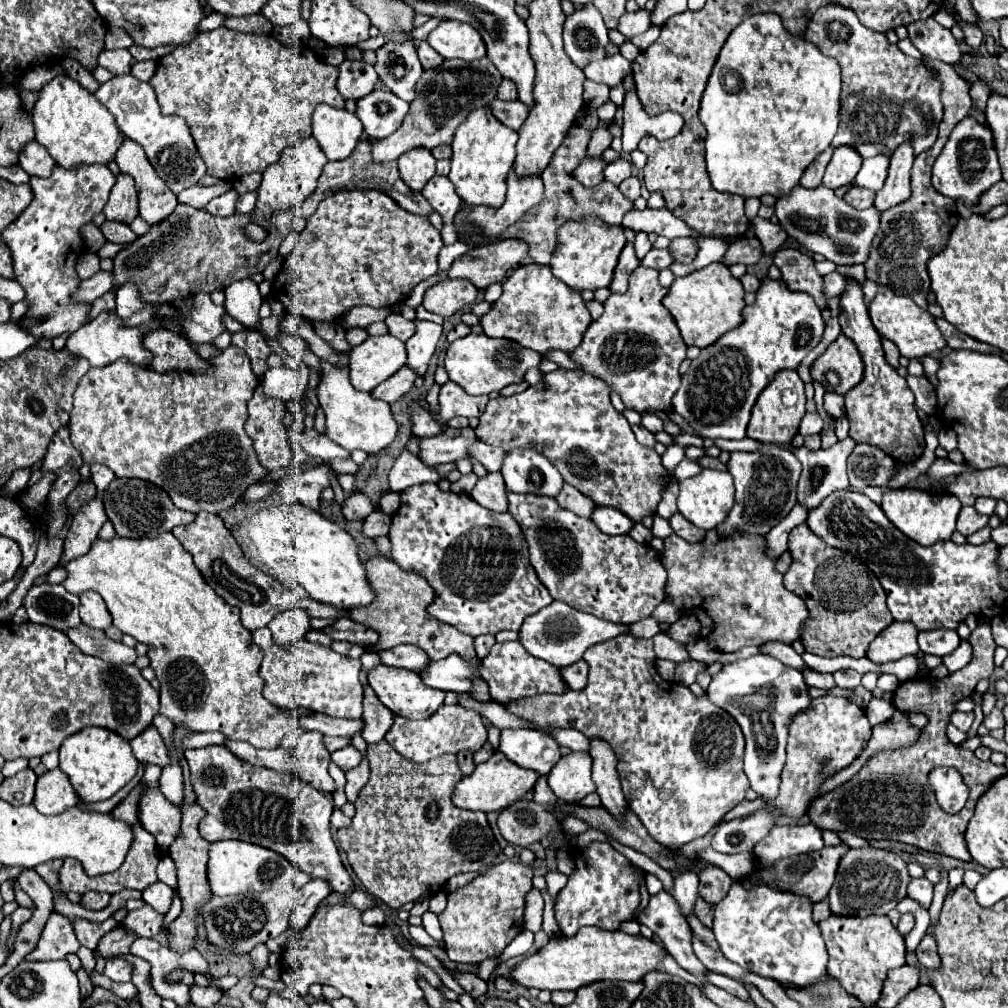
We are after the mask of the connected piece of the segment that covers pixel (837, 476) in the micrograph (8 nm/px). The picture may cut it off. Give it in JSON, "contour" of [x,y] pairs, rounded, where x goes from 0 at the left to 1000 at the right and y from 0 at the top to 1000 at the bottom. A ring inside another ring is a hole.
{"contour":[[[839,434],[837,438],[831,438],[829,441],[825,441],[823,445],[812,445],[812,447],[804,447],[798,441],[796,443],[788,443],[788,441],[780,441],[796,459],[796,471],[792,477],[792,497],[794,499],[802,499],[802,505],[810,503],[810,499],[815,499],[817,493],[821,493],[825,487],[831,485],[841,485],[843,477],[841,477],[841,469],[839,469],[839,457],[845,449],[845,445],[849,443],[849,439]]]}

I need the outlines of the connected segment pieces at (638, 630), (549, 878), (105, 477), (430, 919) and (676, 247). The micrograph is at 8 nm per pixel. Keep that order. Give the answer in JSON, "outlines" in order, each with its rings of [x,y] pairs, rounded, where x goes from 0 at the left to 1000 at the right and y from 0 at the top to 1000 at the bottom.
{"outlines":[[[[643,612],[643,614],[637,614],[637,616],[631,616],[631,618],[623,620],[623,628],[631,630],[631,632],[647,634],[651,628],[655,628],[655,620],[647,612]]],[[[544,864],[540,870],[542,870],[542,878],[544,878],[544,884],[546,884],[548,890],[552,890],[552,884],[556,884],[556,880],[560,880],[560,876],[563,872],[556,864]]],[[[91,461],[89,467],[91,467],[91,477],[97,483],[97,487],[103,487],[115,475],[115,471],[105,461]]],[[[423,904],[421,908],[419,908],[419,918],[421,918],[421,922],[423,922],[423,926],[427,928],[427,930],[431,930],[431,932],[438,932],[438,922],[437,922],[437,914],[435,914],[435,908],[433,906],[429,906],[429,904]]],[[[671,235],[663,243],[665,253],[669,255],[669,261],[687,261],[690,255],[690,241],[685,235]]]]}

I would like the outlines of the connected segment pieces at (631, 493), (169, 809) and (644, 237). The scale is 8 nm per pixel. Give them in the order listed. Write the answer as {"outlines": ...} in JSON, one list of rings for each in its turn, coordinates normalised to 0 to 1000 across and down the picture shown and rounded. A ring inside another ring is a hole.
{"outlines":[[[[554,366],[538,380],[516,392],[486,396],[472,424],[474,436],[500,447],[530,445],[546,455],[558,475],[585,493],[591,501],[603,501],[621,509],[627,517],[647,511],[661,479],[669,475],[655,461],[655,451],[637,443],[625,420],[607,400],[603,382],[577,368]]],[[[143,757],[141,775],[147,779],[147,783],[143,787],[143,793],[139,793],[139,814],[143,816],[145,824],[155,830],[157,840],[165,846],[169,842],[169,836],[179,828],[181,807],[177,801],[171,801],[167,795],[163,795],[163,789],[159,789],[159,765],[161,763],[157,759]]],[[[631,229],[631,239],[629,239],[629,245],[631,245],[631,253],[633,257],[637,257],[643,249],[645,249],[645,239],[643,239],[643,231],[639,229]]]]}

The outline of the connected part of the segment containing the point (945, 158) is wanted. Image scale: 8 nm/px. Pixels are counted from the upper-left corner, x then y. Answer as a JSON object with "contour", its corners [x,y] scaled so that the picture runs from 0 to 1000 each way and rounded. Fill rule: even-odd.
{"contour":[[[964,116],[954,118],[942,132],[935,152],[931,154],[929,162],[927,162],[927,170],[925,170],[925,184],[931,191],[940,193],[944,197],[956,197],[960,205],[970,201],[970,195],[984,186],[986,182],[990,182],[994,178],[992,174],[992,164],[990,164],[990,154],[988,154],[988,146],[986,146],[986,136],[984,136],[984,128],[974,122],[970,122]]]}

